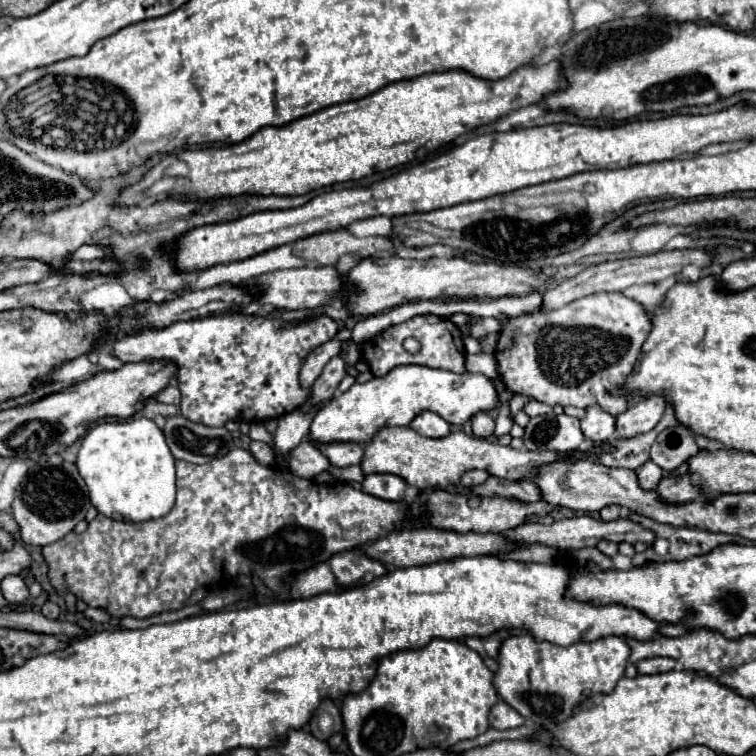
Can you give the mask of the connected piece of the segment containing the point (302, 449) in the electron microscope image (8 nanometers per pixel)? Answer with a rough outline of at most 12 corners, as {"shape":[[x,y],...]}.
{"shape":[[308,441],[288,455],[290,471],[312,479],[332,467]]}

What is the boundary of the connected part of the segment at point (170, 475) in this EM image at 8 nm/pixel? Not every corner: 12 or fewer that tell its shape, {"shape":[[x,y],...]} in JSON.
{"shape":[[154,421],[100,423],[76,467],[98,513],[164,517],[174,457]]}

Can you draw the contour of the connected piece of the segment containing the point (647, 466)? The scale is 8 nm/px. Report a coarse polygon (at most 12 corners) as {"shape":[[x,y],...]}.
{"shape":[[646,463],[636,471],[642,489],[656,489],[664,477],[656,463]]}

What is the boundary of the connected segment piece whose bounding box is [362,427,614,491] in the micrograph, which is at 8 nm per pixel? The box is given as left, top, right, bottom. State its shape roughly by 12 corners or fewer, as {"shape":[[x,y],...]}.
{"shape":[[388,427],[364,445],[362,471],[392,473],[424,491],[484,469],[532,479],[556,461],[614,451],[518,451],[450,433]]}

